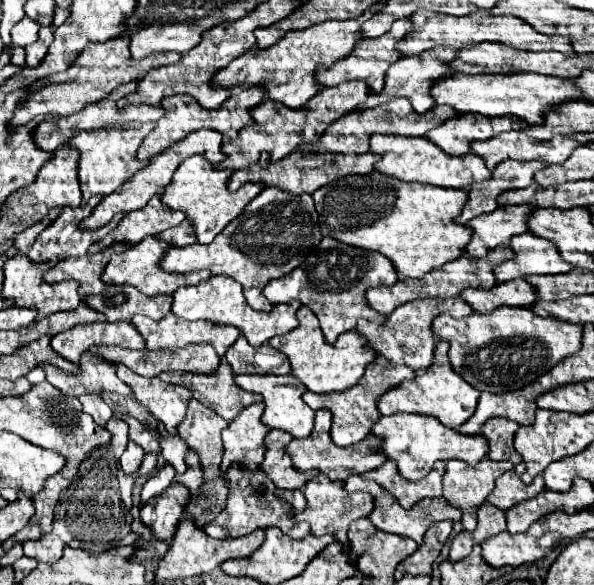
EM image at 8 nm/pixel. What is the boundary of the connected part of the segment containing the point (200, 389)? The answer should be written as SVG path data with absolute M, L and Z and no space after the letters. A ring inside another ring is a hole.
M222 358L222 366L218 368L218 374L212 376L170 372L170 374L160 374L160 378L170 384L192 388L194 398L204 406L208 406L210 410L214 410L226 422L232 422L246 406L254 402L262 402L258 394L250 394L234 386L234 372L230 370L230 366L226 366L224 358Z

